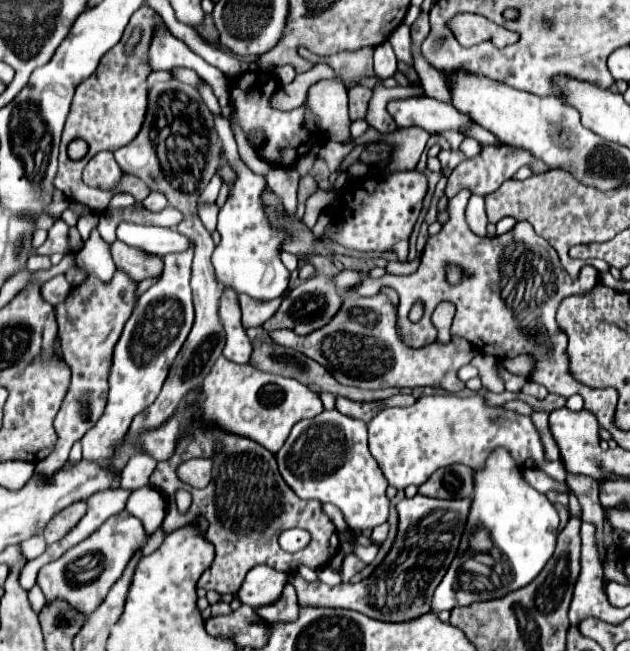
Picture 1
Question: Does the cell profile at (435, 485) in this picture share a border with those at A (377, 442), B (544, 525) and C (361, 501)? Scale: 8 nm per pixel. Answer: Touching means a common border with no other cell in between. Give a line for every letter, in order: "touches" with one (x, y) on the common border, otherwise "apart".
A: touches (445, 467)
B: touches (473, 484)
C: apart

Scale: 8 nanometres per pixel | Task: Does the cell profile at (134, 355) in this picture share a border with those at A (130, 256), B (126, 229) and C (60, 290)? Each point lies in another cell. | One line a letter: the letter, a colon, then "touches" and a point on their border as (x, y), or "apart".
A: touches (162, 265)
B: touches (176, 252)
C: apart

